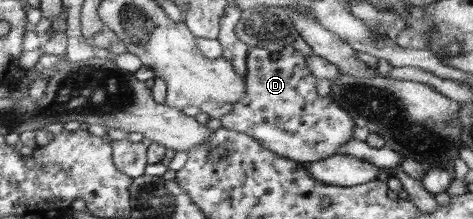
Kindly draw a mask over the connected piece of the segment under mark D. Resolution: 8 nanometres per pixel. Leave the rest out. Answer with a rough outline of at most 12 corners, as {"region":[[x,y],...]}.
{"region":[[251,47],[220,119],[304,164],[344,154],[353,117],[298,49]]}

